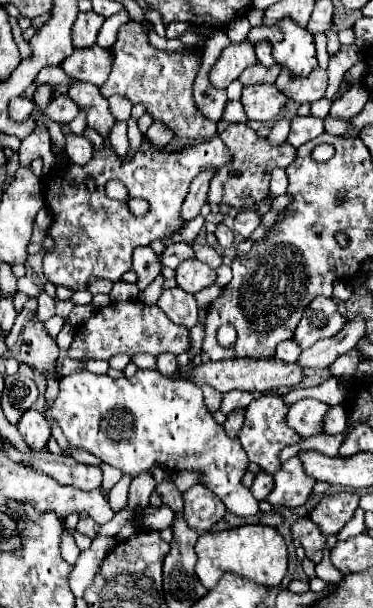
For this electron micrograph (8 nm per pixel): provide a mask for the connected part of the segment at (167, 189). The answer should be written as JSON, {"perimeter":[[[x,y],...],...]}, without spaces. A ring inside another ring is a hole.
{"perimeter":[[[145,136],[143,142],[139,146],[139,150],[129,148],[127,156],[121,160],[113,148],[103,148],[103,150],[93,150],[91,160],[85,166],[67,162],[65,166],[57,166],[57,170],[53,170],[49,176],[45,176],[45,180],[41,178],[43,184],[43,194],[45,194],[45,204],[53,214],[53,222],[49,226],[49,236],[53,238],[55,246],[53,250],[49,250],[43,258],[43,272],[45,278],[49,282],[53,282],[55,286],[65,286],[73,292],[77,290],[85,290],[89,280],[93,278],[107,278],[111,282],[121,280],[123,272],[131,270],[131,254],[137,246],[149,246],[155,240],[169,240],[173,234],[177,234],[179,230],[183,230],[185,222],[179,218],[181,216],[181,204],[189,192],[189,184],[191,180],[207,168],[221,168],[225,162],[229,162],[229,148],[223,144],[223,140],[219,136],[205,140],[205,142],[197,142],[197,144],[189,144],[185,146],[181,152],[165,152],[163,148],[153,146]],[[93,178],[95,180],[95,190],[87,190],[85,180]],[[117,178],[125,184],[129,198],[143,198],[149,204],[149,212],[145,216],[133,216],[129,212],[127,200],[111,200],[105,194],[105,182]]]}

